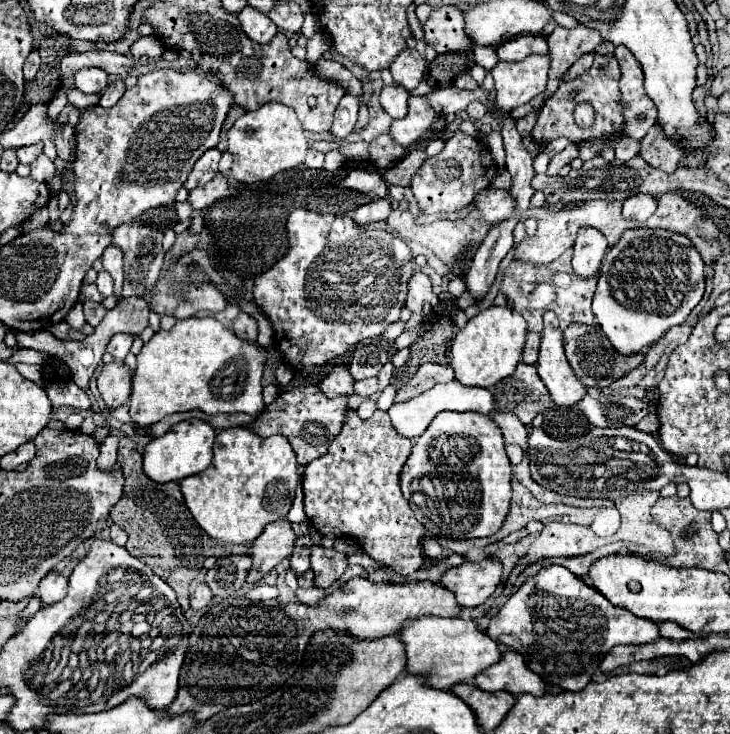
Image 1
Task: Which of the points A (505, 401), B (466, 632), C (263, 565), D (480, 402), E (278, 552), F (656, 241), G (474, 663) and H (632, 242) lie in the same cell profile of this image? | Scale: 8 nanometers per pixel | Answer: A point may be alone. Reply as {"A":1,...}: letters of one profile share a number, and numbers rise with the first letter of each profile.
{"A":1,"B":2,"C":3,"D":4,"E":3,"F":5,"G":2,"H":5}

